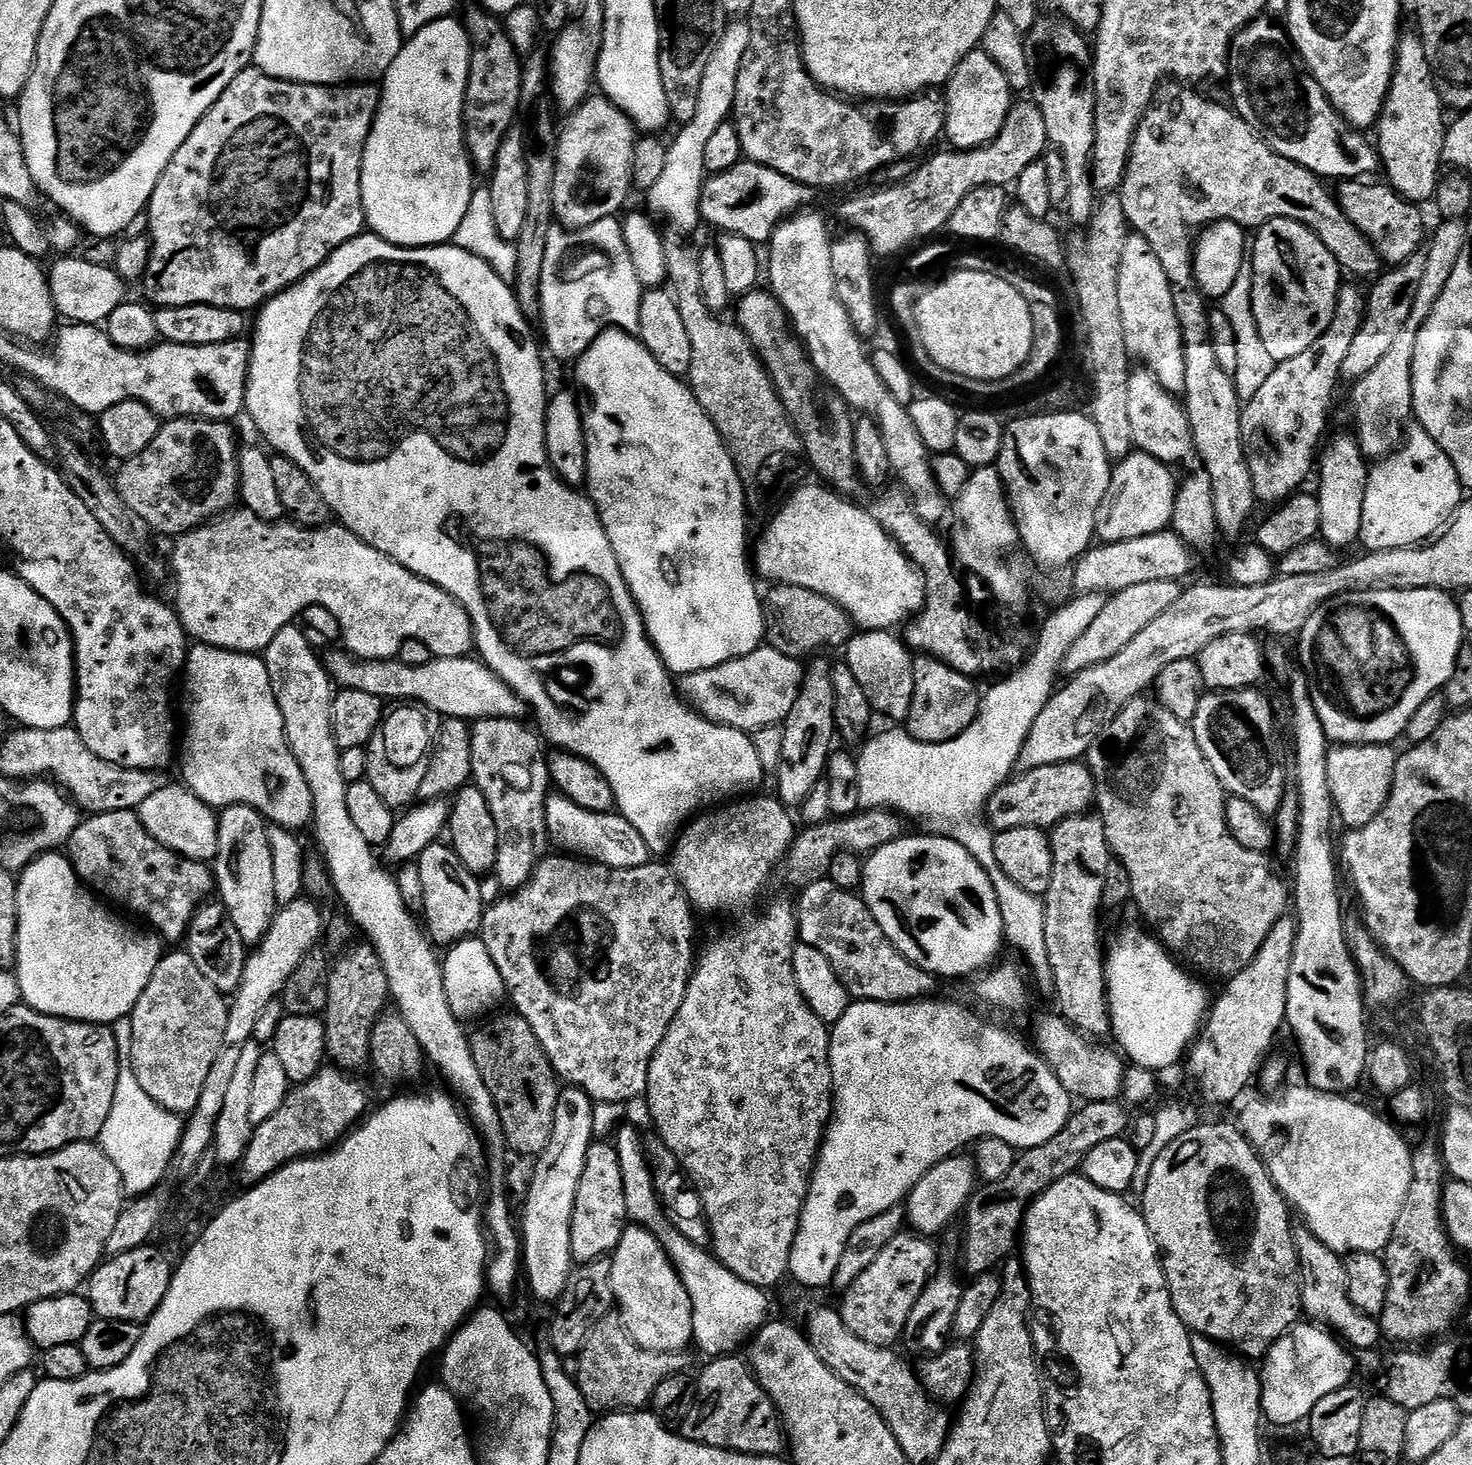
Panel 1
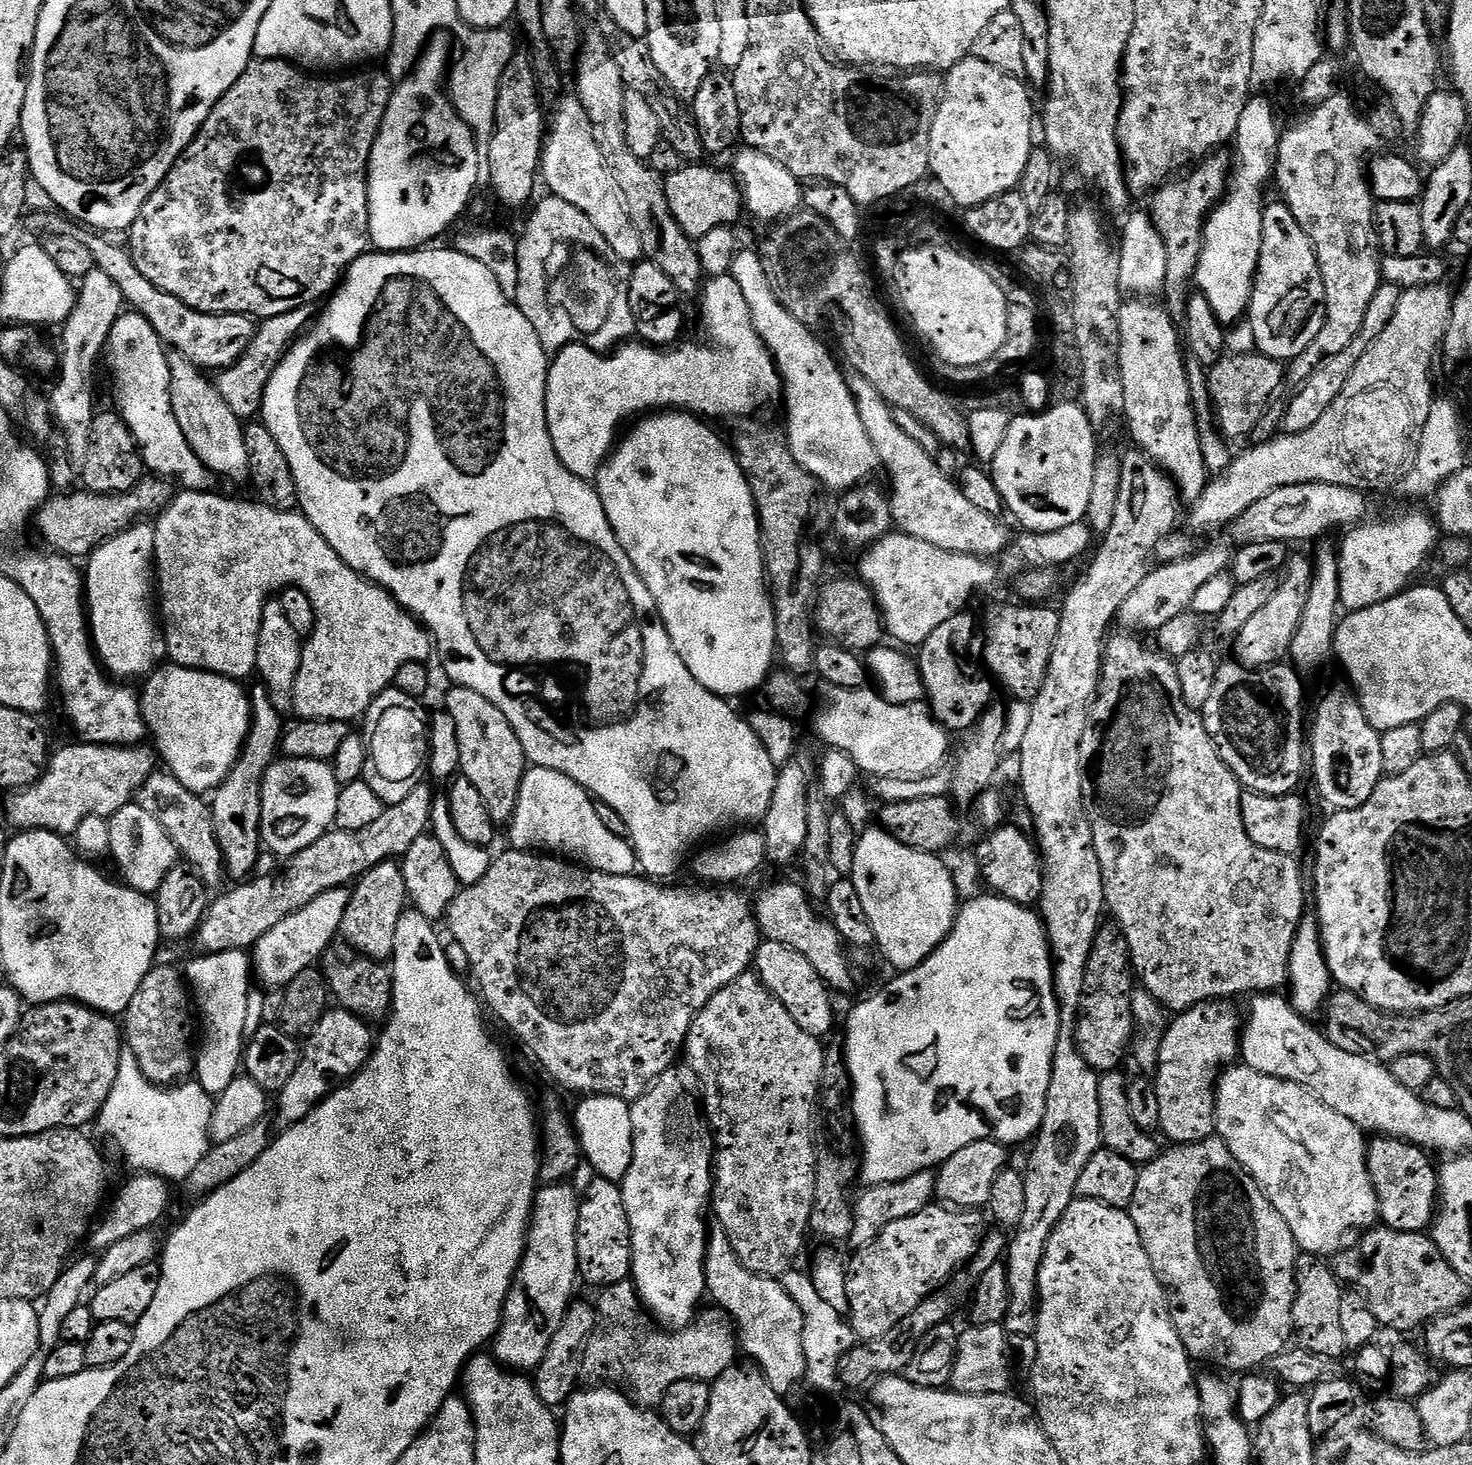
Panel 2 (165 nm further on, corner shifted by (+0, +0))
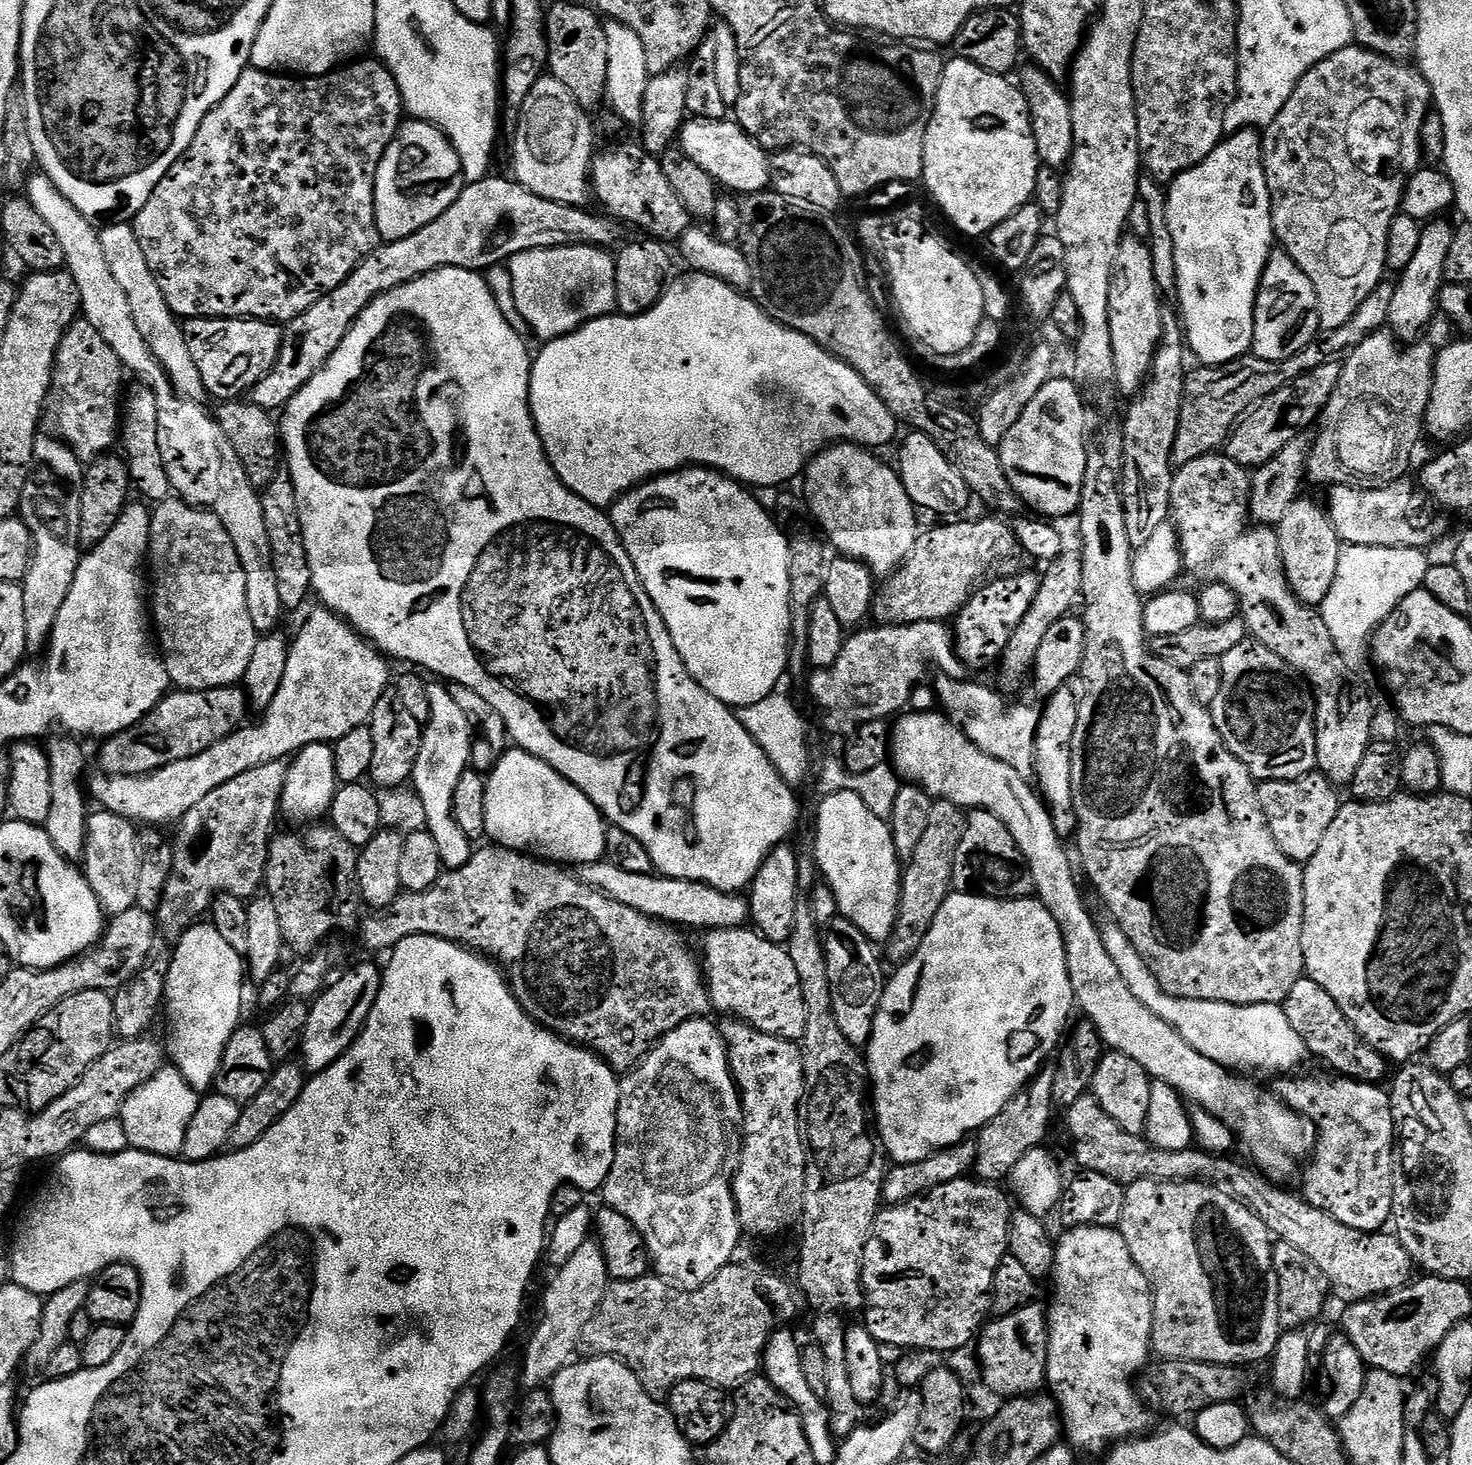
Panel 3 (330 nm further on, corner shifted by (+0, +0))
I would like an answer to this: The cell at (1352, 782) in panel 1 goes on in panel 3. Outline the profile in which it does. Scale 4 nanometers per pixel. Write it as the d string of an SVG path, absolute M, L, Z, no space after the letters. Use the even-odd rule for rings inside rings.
M1209 454L1202 458L1194 458L1194 462L1186 462L1186 466L1175 469L1172 485L1170 486L1170 506L1172 507L1170 520L1180 539L1182 564L1187 571L1189 568L1190 571L1197 572L1200 576L1205 576L1203 578L1205 581L1225 584L1237 598L1239 615L1242 617L1244 625L1248 627L1251 639L1262 646L1266 646L1266 650L1274 650L1274 654L1278 654L1278 658L1282 658L1282 662L1289 664L1299 676L1303 676L1307 680L1309 688L1312 689L1316 697L1316 768L1320 775L1325 776L1331 784L1348 786L1351 785L1354 774L1358 774L1358 766L1362 766L1362 758L1366 758L1366 750L1374 742L1372 723L1378 708L1377 705L1372 705L1372 696L1364 689L1364 684L1360 681L1363 679L1354 670L1350 670L1350 666L1346 666L1346 658L1342 658L1342 654L1338 654L1338 646L1334 646L1334 638L1330 638L1330 630L1326 630L1326 622L1320 616L1319 611L1313 605L1303 604L1293 594L1282 566L1282 550L1275 531L1268 526L1251 526L1252 528L1248 528L1244 532L1243 524L1249 523L1250 520L1248 495L1250 494L1251 485L1252 477L1249 469L1244 468L1238 462L1234 462L1230 457L1223 454Z

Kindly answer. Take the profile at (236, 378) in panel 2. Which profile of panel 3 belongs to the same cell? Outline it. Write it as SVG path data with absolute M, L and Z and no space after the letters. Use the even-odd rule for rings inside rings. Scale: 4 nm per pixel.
M489 174L482 182L468 184L460 192L460 197L445 212L438 214L434 222L406 238L389 240L373 248L371 254L334 291L321 296L310 310L283 325L280 357L276 365L253 386L250 403L273 414L287 408L294 394L298 394L298 390L302 390L302 386L306 386L306 382L322 370L334 350L342 346L342 338L346 338L362 310L366 310L376 296L417 280L419 276L439 268L465 268L480 272L503 265L514 254L522 254L526 250L579 244L608 250L613 247L611 244L619 245L621 225L603 215L595 216L586 209L547 200L526 190L515 179L503 180L496 174Z

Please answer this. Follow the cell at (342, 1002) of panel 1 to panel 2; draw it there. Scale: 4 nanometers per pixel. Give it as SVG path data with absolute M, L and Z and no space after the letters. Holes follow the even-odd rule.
M393 859L374 865L372 869L355 881L351 893L352 897L346 906L346 914L342 914L339 939L345 940L356 951L353 953L359 954L361 957L377 962L387 961L394 950L394 930L398 928L398 922L409 903L406 878L402 878L400 864Z

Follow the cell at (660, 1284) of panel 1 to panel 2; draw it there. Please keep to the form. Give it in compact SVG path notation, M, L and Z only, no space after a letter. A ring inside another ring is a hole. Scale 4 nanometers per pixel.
M669 1070L663 1072L637 1100L631 1101L632 1161L620 1184L632 1239L630 1279L636 1285L641 1305L652 1320L665 1330L688 1327L698 1315L700 1299L704 1300L706 1296L704 1269L710 1239L708 1228L704 1225L704 1208L706 1212L712 1199L714 1148L698 1111L697 1097L693 1096L688 1093L687 1082L676 1070Z

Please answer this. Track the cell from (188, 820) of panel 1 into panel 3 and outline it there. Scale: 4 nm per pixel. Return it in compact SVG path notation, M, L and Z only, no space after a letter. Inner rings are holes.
M93 811L87 817L82 871L90 884L90 890L94 890L101 908L109 917L136 907L136 875L139 865L137 825L113 812Z

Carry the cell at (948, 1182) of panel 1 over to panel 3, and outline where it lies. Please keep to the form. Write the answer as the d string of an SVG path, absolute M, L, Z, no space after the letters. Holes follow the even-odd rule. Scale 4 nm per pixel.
M1041 1070L1024 1085L1024 1089L1016 1095L985 1128L975 1133L976 1167L975 1175L989 1182L1004 1182L1018 1162L1035 1148L1041 1147L1048 1136L1048 1127L1052 1124L1054 1105L1054 1074L1051 1070Z

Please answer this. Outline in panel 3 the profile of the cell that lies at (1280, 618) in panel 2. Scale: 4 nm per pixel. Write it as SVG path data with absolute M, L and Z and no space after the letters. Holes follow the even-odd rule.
M1308 494L1301 495L1294 502L1292 509L1274 528L1280 549L1282 550L1282 566L1292 592L1303 604L1319 606L1330 594L1330 586L1334 586L1334 578L1338 574L1338 554L1342 541L1330 522L1327 511Z

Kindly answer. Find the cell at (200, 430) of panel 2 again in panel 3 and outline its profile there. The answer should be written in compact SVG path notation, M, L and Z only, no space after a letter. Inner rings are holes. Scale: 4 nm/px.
M131 223L105 224L99 229L102 242L102 254L118 281L122 294L130 302L130 314L134 314L134 326L146 338L154 358L164 367L172 387L185 400L203 401L206 393L202 374L198 374L198 366L194 366L194 357L186 346L186 338L181 321L170 310L166 298L162 298L162 290L158 290L158 282L146 263L146 254L142 254L142 246L138 243L138 234Z

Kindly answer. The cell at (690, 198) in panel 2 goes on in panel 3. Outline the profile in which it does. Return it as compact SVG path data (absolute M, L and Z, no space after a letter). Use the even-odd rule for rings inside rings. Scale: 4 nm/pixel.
M639 143L620 144L616 149L606 149L605 152L597 151L592 157L592 166L590 169L590 192L596 200L605 208L611 219L617 222L623 222L625 225L633 224L636 228L641 228L645 237L661 242L676 242L685 230L690 227L690 217L684 204L674 194L674 186L666 182L666 174L662 174L662 166L659 159L650 156L646 149Z

